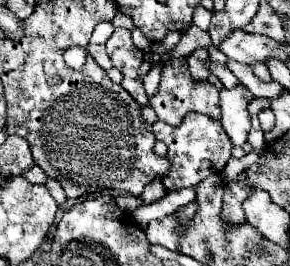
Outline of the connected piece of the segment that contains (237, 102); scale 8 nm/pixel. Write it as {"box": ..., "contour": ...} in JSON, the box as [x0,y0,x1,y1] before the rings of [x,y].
{"box":[220,85,254,145],"contour":[[[236,85],[234,89],[220,89],[220,123],[234,145],[244,145],[252,129],[248,113],[248,99],[252,97],[254,95],[244,85]]]}

